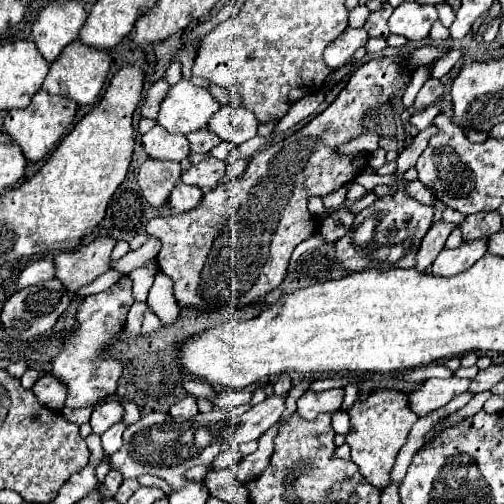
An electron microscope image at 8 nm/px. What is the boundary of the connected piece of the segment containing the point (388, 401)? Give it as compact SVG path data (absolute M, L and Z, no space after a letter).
M382 389L370 393L366 399L358 399L350 415L350 431L346 435L346 443L352 449L352 461L358 465L360 473L376 487L386 487L390 483L390 469L400 447L406 443L406 437L412 425L418 421L418 415L410 411L408 395L396 389Z

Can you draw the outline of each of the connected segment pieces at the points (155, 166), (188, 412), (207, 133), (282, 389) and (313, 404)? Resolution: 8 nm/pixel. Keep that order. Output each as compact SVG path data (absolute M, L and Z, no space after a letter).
M148 159L142 163L138 173L138 185L142 189L142 197L152 207L162 207L172 189L182 181L182 167L178 161L158 161Z
M188 395L186 399L178 401L176 405L170 407L170 415L172 417L184 417L184 419L192 419L194 415L198 415L198 403L196 403L196 397Z
M198 129L194 133L186 135L190 141L190 153L210 153L212 147L216 147L220 143L220 137L216 133L212 133L210 129Z
M282 375L282 377L276 379L276 383L274 383L274 395L284 397L290 389L292 389L292 377L290 375Z
M328 389L322 393L306 391L298 399L298 415L302 419L316 419L322 413L332 415L340 409L342 397L344 397L344 389Z

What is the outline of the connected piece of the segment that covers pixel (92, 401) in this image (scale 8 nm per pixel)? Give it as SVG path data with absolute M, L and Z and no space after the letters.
M128 275L122 277L120 283L102 291L98 295L90 295L78 307L78 329L68 337L62 353L52 363L52 375L60 379L66 387L66 407L98 407L116 391L116 383L122 375L122 361L108 357L102 353L106 345L112 343L114 333L120 331L126 323L126 315L134 303L132 297L132 279Z

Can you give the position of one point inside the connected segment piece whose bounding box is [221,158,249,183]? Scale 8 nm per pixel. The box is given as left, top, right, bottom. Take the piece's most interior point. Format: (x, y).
(235, 170)

